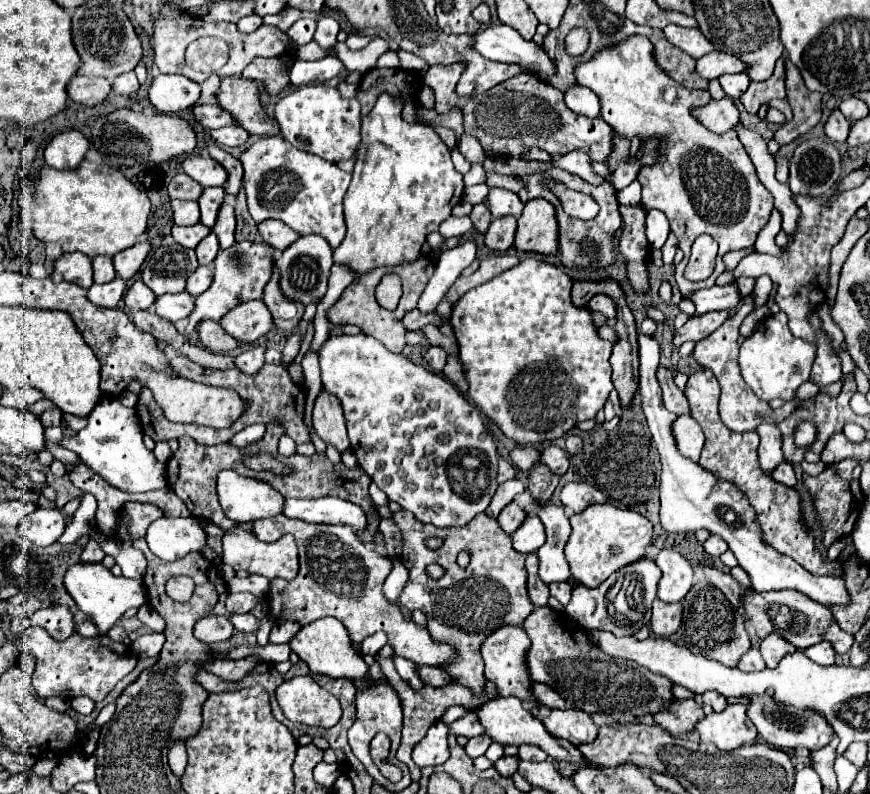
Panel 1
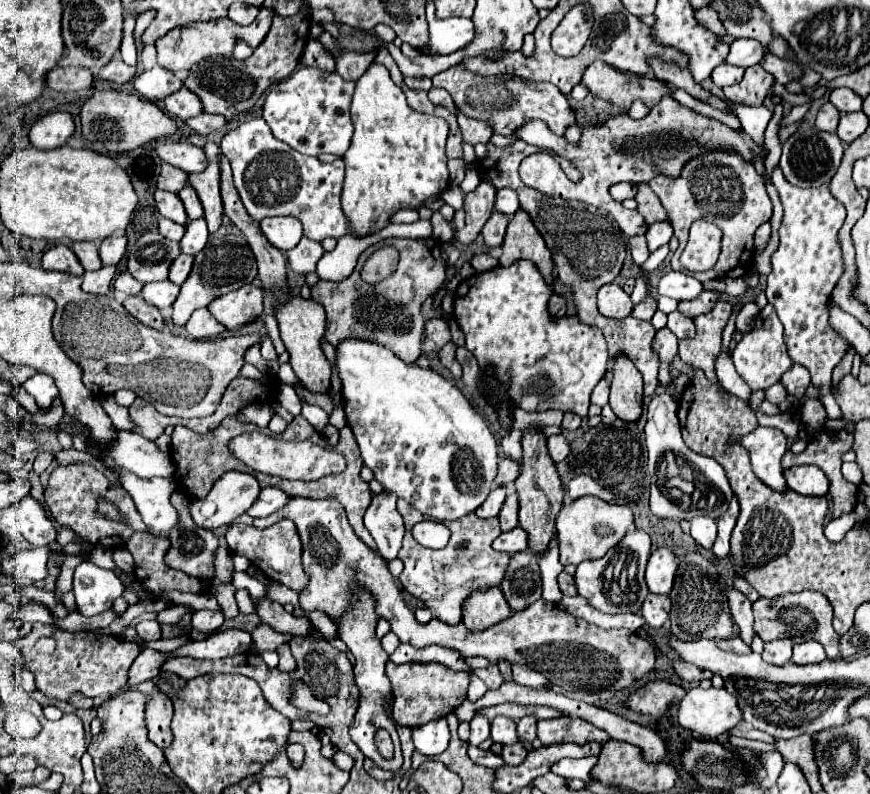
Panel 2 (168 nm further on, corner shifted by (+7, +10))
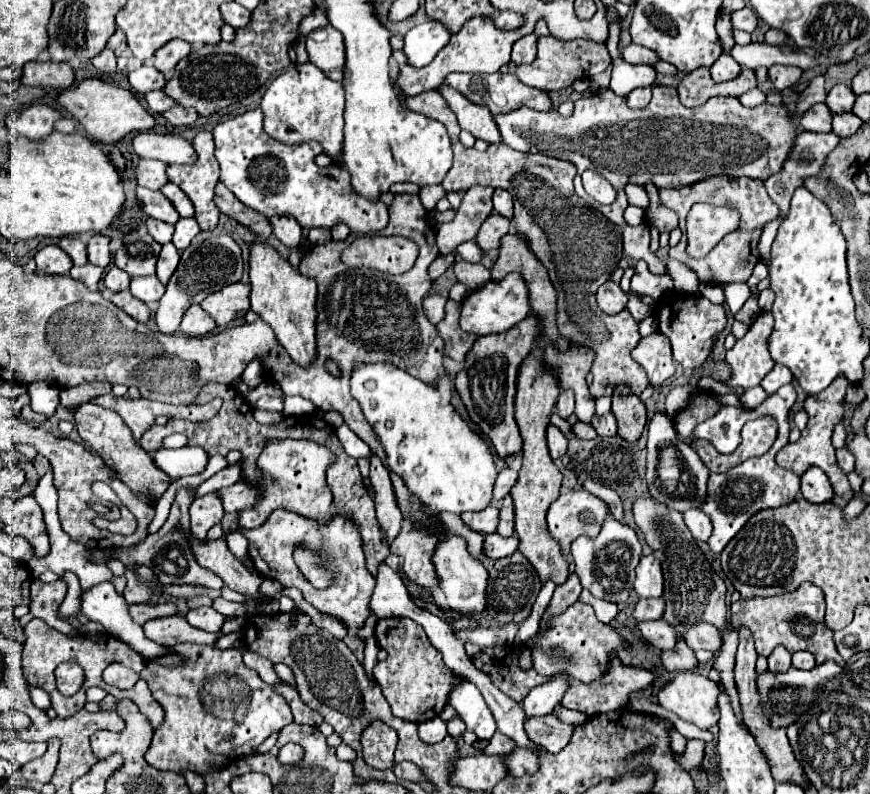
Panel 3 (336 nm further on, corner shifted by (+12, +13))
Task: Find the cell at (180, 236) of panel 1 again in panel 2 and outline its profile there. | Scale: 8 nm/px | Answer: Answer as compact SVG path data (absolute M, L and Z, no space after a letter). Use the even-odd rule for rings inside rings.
M160 218L158 226L160 226L160 232L162 232L166 238L176 240L176 242L180 242L182 236L184 236L184 232L186 232L186 226L184 226L184 224L174 224L174 222L166 220L166 218Z

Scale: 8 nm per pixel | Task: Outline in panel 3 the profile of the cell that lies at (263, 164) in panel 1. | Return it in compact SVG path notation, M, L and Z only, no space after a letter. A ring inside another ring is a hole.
M251 109L239 117L219 121L217 127L213 129L215 135L215 157L221 165L221 183L229 187L229 191L247 207L265 213L269 217L273 215L291 215L295 217L301 227L325 227L331 229L337 223L347 223L351 231L355 233L375 233L387 227L389 213L387 205L381 201L365 201L361 199L351 187L349 187L349 173L343 169L333 169L323 171L315 165L315 157L321 153L319 143L301 143L301 145L285 145L281 141L271 139L263 131L263 111L261 109Z

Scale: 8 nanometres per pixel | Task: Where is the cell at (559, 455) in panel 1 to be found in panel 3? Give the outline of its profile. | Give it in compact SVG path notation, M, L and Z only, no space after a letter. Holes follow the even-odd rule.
M555 425L547 427L547 443L549 443L551 459L559 459L567 451L567 439Z

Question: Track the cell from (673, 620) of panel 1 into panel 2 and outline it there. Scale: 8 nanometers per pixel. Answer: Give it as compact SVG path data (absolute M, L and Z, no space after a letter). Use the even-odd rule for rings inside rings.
M648 594L642 604L642 616L650 628L660 628L670 614L670 598L662 594Z

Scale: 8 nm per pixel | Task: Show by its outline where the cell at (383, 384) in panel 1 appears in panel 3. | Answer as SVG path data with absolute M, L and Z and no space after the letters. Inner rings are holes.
M373 363L359 365L351 377L351 395L361 403L363 415L377 431L391 469L405 479L407 489L429 505L433 511L449 511L449 513L465 513L465 511L483 511L489 507L493 497L493 485L497 479L497 469L493 463L491 449L487 441L471 431L471 427L459 417L453 405L441 401L441 395L435 387L425 385L417 377L397 369L391 363Z

